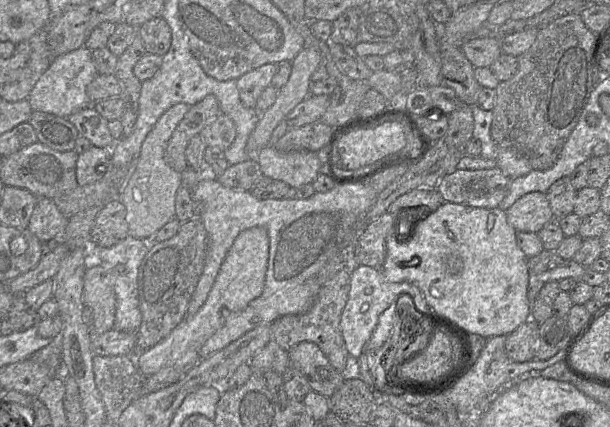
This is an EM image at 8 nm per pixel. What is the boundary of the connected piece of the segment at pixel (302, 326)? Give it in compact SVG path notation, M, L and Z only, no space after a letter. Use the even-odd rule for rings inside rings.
M350 271L337 272L322 285L315 302L307 312L285 315L271 323L271 340L287 351L300 342L313 342L321 349L331 365L342 373L347 366L349 353L340 329L340 319L348 299L349 290Z

